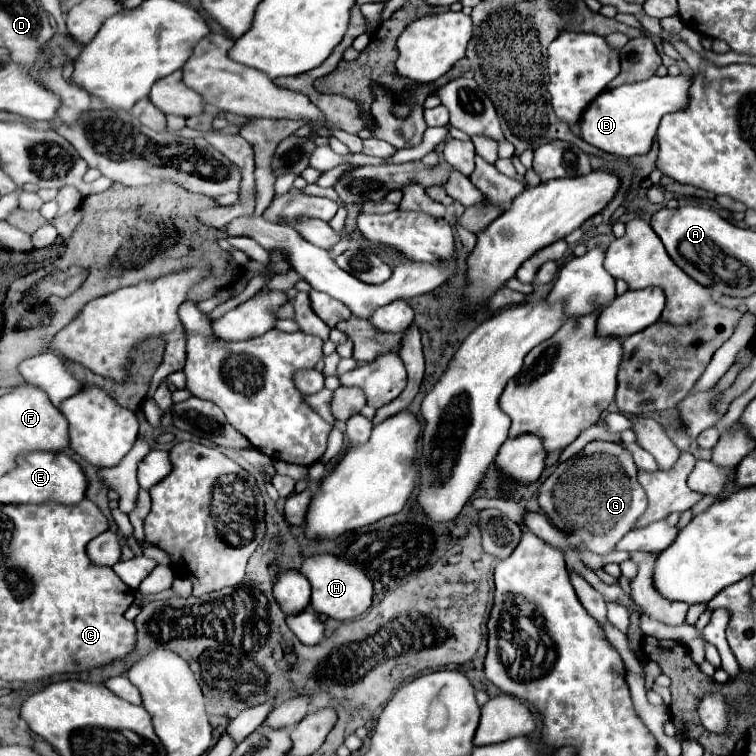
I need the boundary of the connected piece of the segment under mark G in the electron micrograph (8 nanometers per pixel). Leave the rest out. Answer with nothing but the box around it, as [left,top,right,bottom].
[539,441,647,553]

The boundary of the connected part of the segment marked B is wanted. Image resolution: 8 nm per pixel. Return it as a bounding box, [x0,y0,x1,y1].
[579,75,693,155]

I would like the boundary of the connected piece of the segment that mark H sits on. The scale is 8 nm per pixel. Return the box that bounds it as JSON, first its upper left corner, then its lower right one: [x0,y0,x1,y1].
[301,555,373,621]

